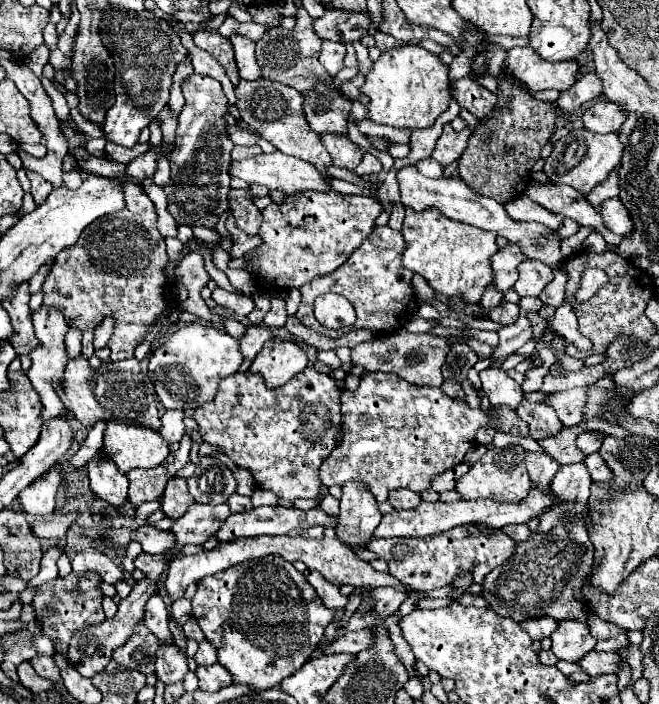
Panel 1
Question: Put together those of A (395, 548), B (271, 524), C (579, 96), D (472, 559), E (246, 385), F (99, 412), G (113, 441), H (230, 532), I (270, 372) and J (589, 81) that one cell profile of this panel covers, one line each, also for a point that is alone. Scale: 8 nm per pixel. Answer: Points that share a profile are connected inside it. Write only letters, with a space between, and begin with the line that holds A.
A D
B H
C J
E
F
G
I

